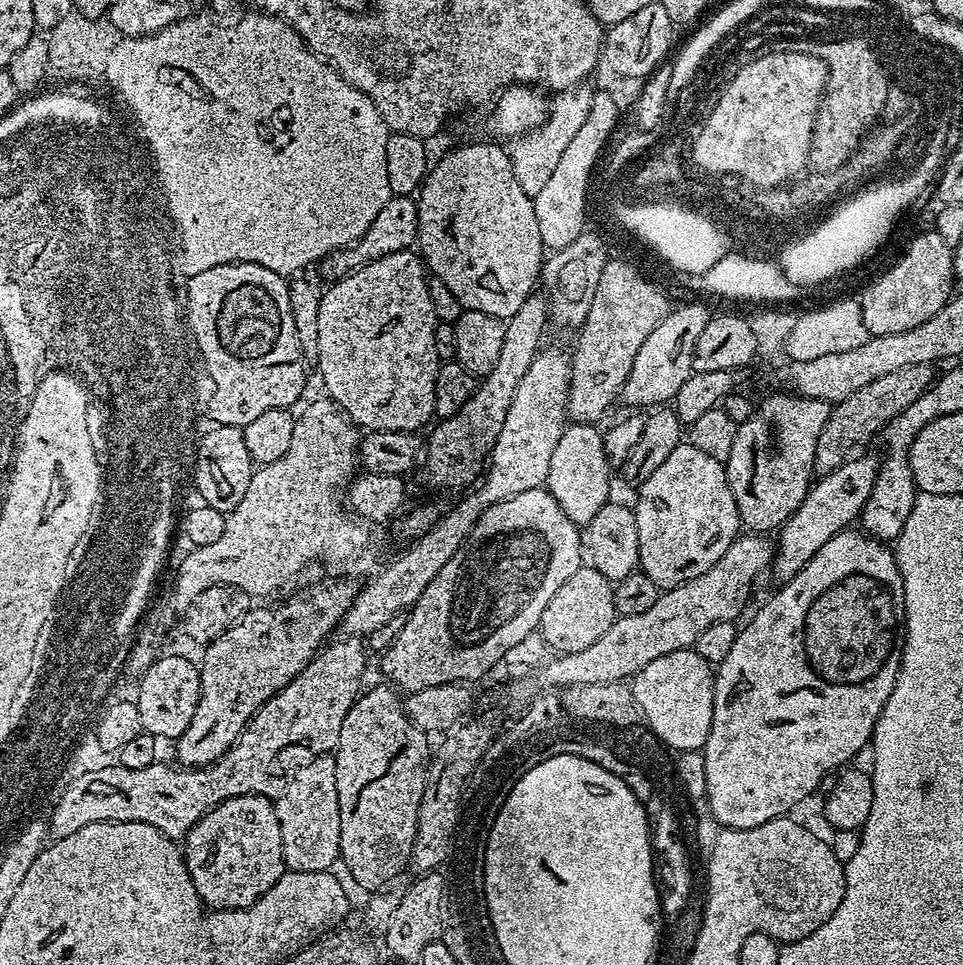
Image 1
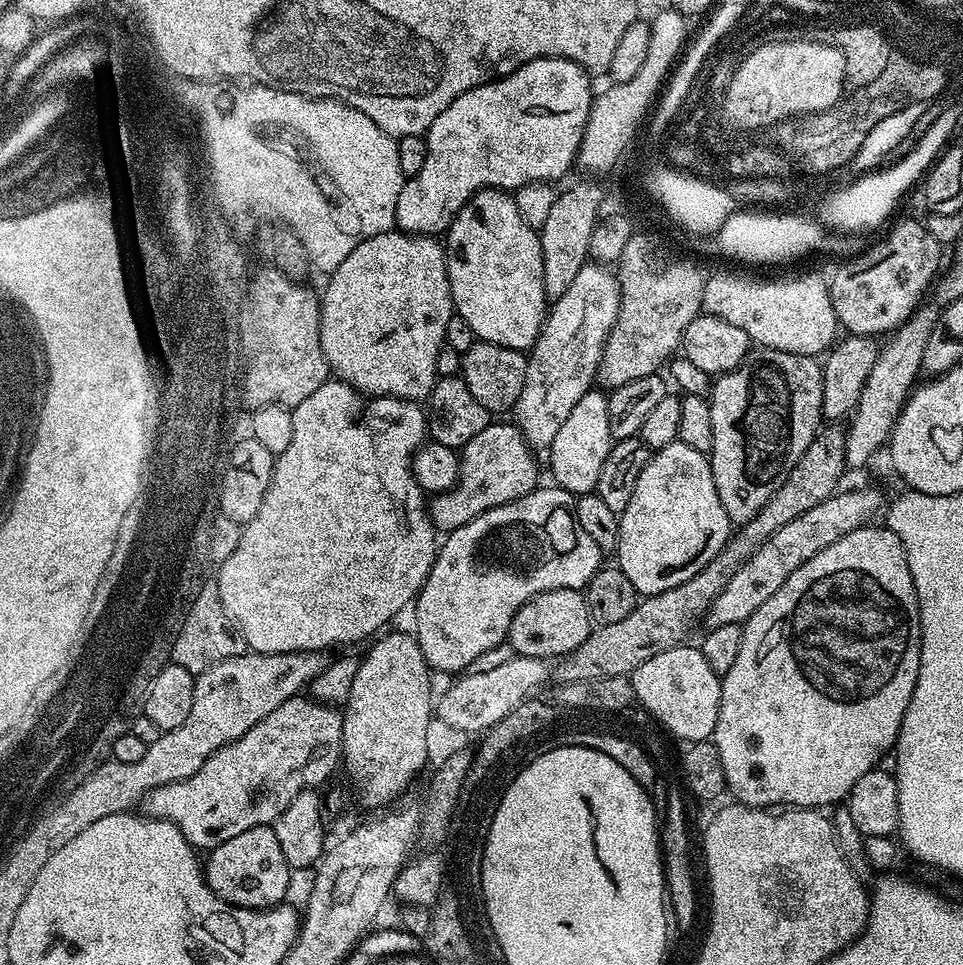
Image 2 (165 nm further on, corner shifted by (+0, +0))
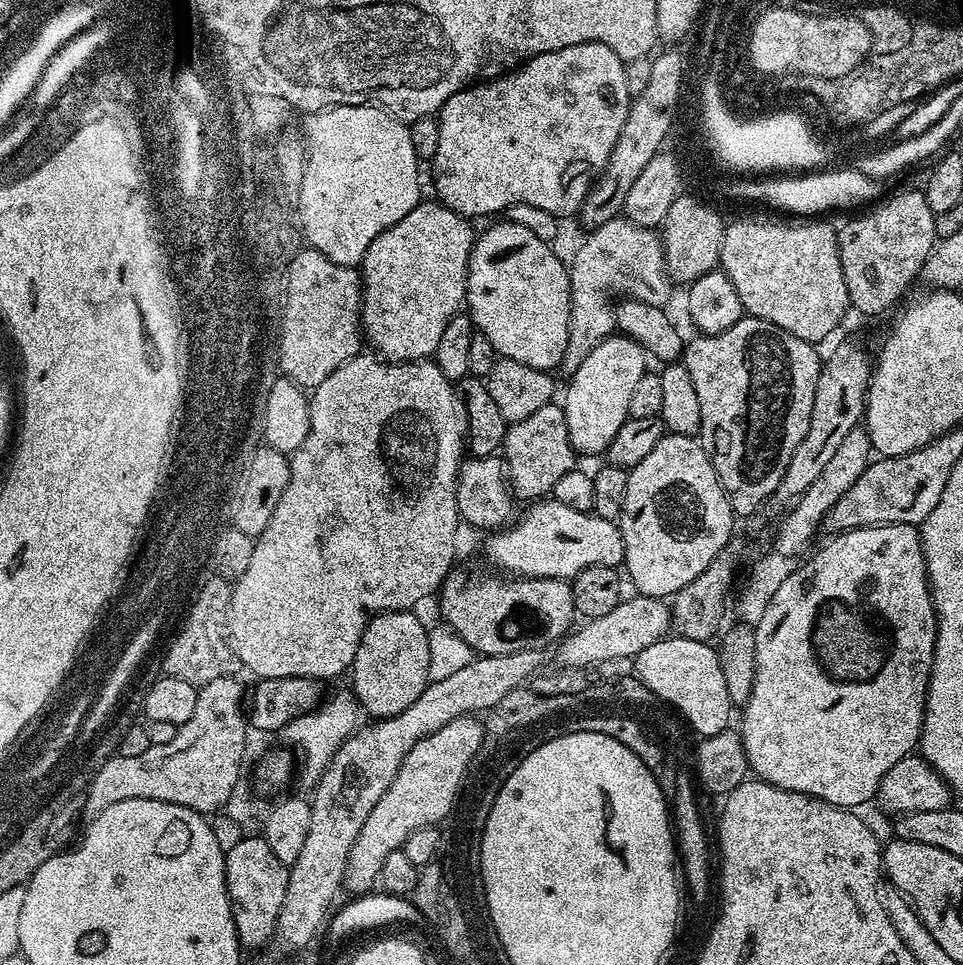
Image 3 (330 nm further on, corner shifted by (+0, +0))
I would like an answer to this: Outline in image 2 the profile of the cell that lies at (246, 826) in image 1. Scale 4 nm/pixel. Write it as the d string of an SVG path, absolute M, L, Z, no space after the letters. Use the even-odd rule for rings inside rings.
M267 824L254 826L254 830L245 830L230 838L230 842L222 842L222 846L211 849L207 856L203 869L208 885L226 903L263 910L281 903L287 897L284 895L288 892L293 873L286 862L286 854L282 854L282 846L278 846L275 827Z

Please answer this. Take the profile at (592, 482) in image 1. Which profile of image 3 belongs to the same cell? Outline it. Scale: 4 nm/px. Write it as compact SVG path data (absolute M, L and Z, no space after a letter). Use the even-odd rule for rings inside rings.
M613 334L607 336L598 346L594 346L594 350L586 354L582 366L578 366L578 370L571 373L569 380L572 381L568 384L568 393L564 400L562 399L562 407L566 414L566 430L570 430L572 449L581 457L596 456L599 452L600 455L607 453L610 442L614 442L614 434L618 434L621 426L630 419L630 398L638 386L638 378L646 375L644 360L646 353L638 341L623 334Z

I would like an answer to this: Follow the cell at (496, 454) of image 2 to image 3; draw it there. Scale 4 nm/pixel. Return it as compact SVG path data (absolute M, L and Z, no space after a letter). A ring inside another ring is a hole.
M559 403L542 406L530 418L524 418L517 424L509 424L502 445L506 457L508 483L515 495L524 502L535 502L551 493L554 482L562 474L577 467L578 454L572 449L570 430L566 430L566 414Z

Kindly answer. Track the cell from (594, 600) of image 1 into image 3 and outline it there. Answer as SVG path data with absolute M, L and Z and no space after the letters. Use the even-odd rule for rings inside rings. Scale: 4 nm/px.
M453 570L444 579L444 585L440 587L438 593L440 612L444 615L443 623L455 630L471 646L473 653L481 656L497 656L514 654L518 650L544 650L547 644L555 645L569 634L573 627L572 619L577 619L578 616L569 581L554 578L505 578L500 574L492 575L496 576L471 576L468 572Z

